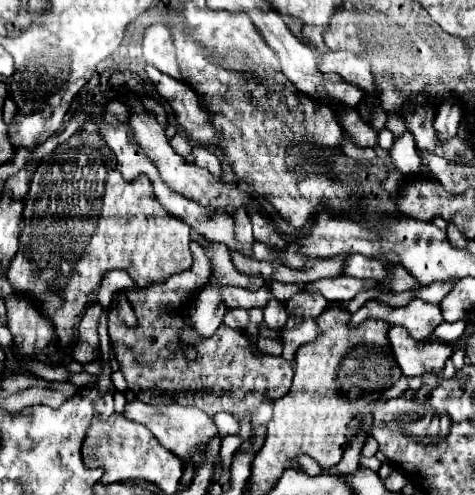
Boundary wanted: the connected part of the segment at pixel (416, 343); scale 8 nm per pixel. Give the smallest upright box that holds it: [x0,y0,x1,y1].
[388,326,452,376]

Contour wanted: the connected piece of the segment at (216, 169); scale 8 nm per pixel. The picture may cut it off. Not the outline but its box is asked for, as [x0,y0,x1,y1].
[185,146,222,176]

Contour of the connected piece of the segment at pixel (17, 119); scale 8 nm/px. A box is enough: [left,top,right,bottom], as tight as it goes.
[8,104,52,148]

